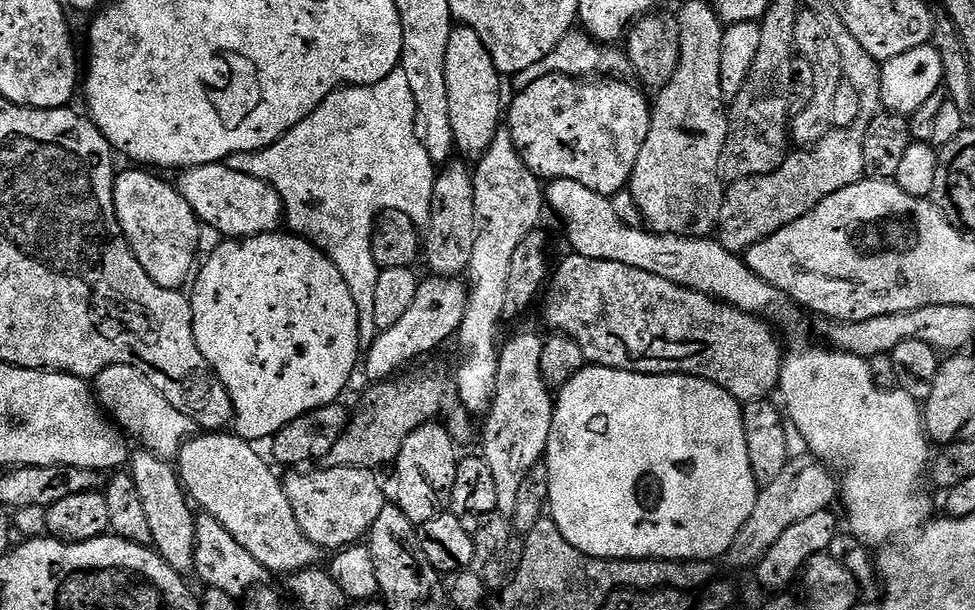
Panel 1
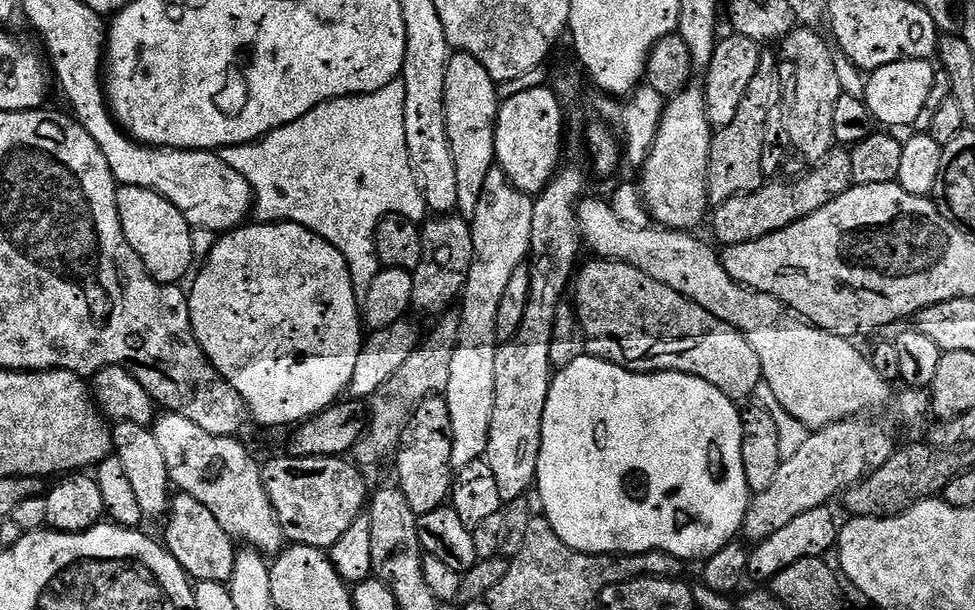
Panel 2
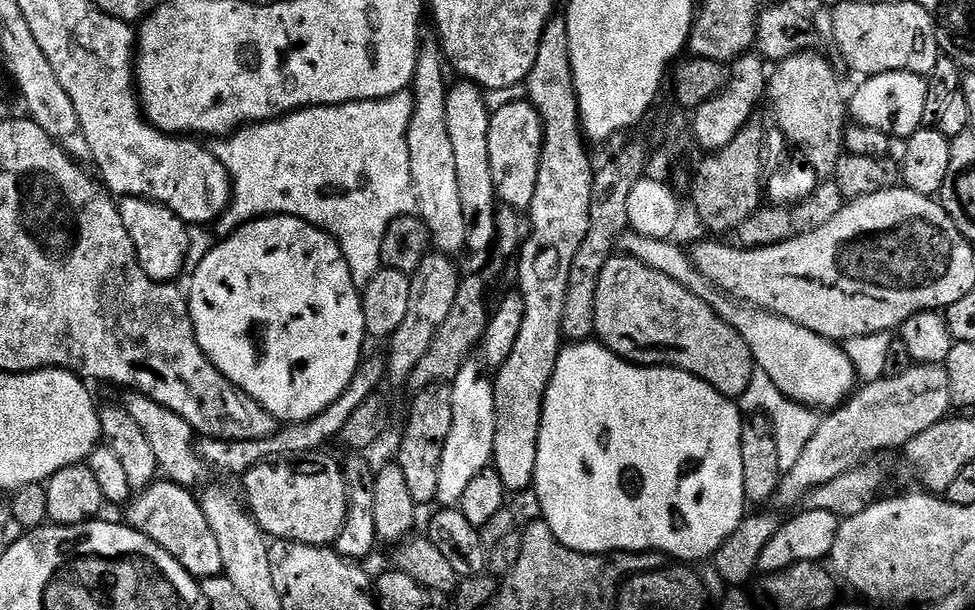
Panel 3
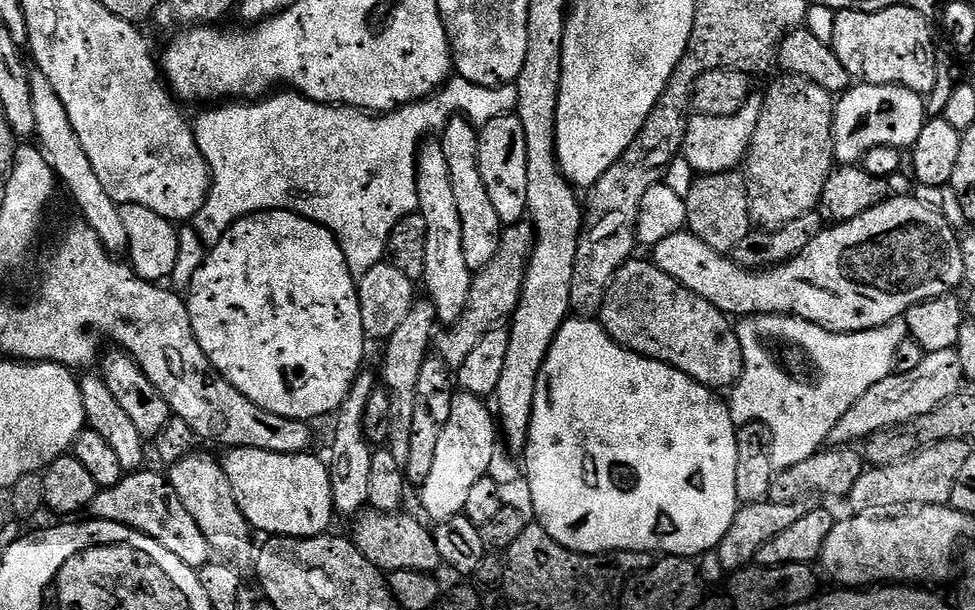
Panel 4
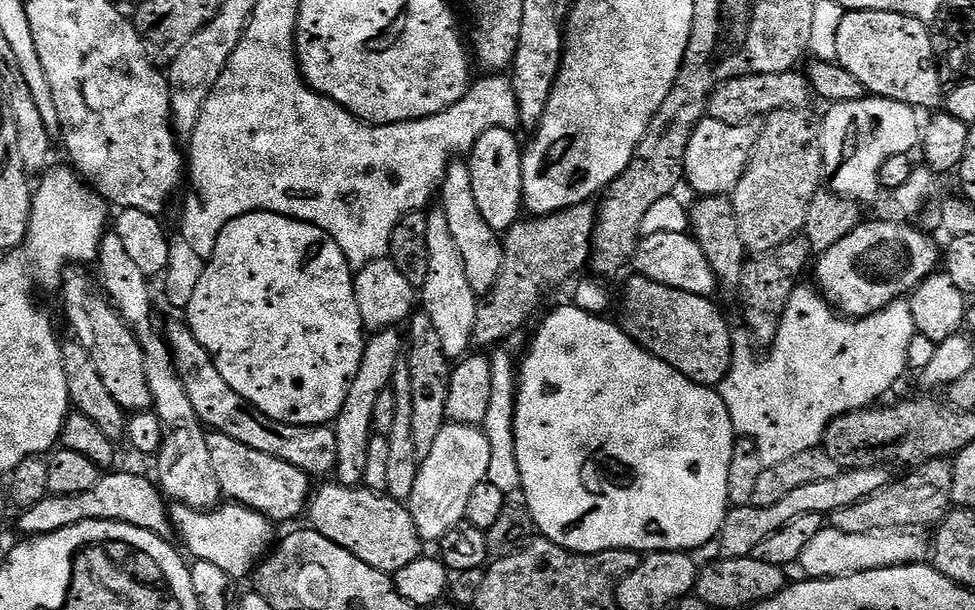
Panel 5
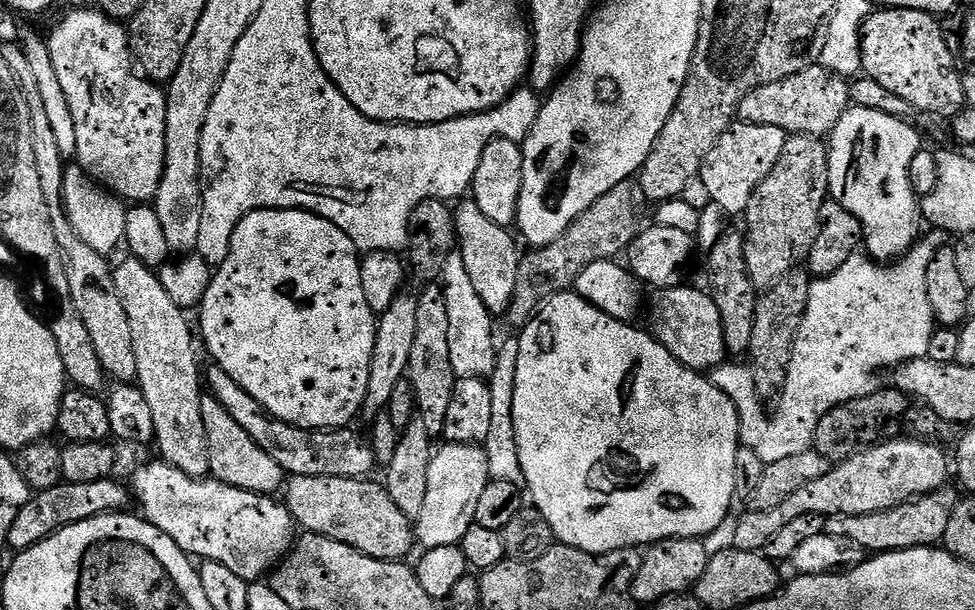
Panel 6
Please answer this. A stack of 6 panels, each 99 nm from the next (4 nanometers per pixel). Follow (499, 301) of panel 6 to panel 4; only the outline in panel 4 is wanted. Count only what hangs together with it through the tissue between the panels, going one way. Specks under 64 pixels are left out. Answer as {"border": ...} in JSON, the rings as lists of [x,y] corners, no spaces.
{"border":[[[460,114],[453,115],[444,125],[444,137],[439,137],[438,143],[446,154],[446,162],[450,162],[450,183],[454,186],[454,198],[458,202],[458,218],[462,218],[462,250],[466,254],[466,266],[479,270],[485,268],[499,250],[502,225],[490,202],[490,194],[486,194],[478,166],[480,133],[477,125],[468,120],[463,120]]]}

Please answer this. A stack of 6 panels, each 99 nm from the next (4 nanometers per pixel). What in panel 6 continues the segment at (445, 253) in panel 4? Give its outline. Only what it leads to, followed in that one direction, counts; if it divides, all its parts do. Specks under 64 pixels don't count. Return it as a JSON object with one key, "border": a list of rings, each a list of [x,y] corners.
{"border":[[[462,266],[454,268],[451,269],[452,277],[450,272],[442,284],[446,315],[450,318],[450,366],[454,366],[454,374],[462,380],[488,378],[495,368],[498,347],[497,341],[492,341],[494,316],[486,310],[482,298],[478,298],[478,290],[474,290],[470,274],[466,274]]]}

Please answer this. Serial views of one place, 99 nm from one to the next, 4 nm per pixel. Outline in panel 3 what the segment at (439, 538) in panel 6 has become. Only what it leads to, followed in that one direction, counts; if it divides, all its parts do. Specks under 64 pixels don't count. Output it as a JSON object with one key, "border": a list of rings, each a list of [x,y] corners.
{"border":[[[469,362],[458,370],[450,382],[454,422],[450,426],[450,438],[442,450],[442,466],[438,470],[438,494],[435,503],[440,506],[459,505],[462,493],[470,481],[492,463],[494,430],[496,429],[496,407],[494,406],[493,381],[483,376],[481,365]]]}

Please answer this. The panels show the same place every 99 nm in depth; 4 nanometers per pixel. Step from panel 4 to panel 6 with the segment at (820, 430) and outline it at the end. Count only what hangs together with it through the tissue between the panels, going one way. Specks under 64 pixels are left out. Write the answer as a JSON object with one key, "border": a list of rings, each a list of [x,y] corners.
{"border":[[[932,228],[925,236],[923,233],[903,259],[893,266],[881,266],[867,255],[857,254],[842,262],[842,270],[834,270],[834,274],[813,279],[808,305],[800,323],[798,338],[794,342],[790,370],[786,374],[784,389],[775,401],[776,413],[769,420],[760,405],[763,404],[762,398],[756,392],[754,378],[747,367],[735,368],[732,362],[725,362],[720,367],[713,368],[710,373],[712,385],[732,399],[740,415],[741,445],[754,450],[754,454],[758,454],[758,458],[766,466],[782,462],[782,458],[794,458],[794,454],[807,452],[813,447],[818,422],[822,422],[827,412],[851,400],[866,398],[877,391],[875,372],[880,372],[883,368],[892,370],[901,364],[910,363],[911,360],[925,359],[934,331],[928,267],[930,262],[934,262],[936,251],[949,247],[949,244],[949,233],[941,228]]]}

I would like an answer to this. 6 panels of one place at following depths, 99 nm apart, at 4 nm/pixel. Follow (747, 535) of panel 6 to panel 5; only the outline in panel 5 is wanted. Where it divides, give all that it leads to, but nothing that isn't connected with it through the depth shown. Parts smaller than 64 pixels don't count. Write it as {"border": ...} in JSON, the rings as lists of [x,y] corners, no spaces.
{"border":[[[881,466],[878,468],[854,468],[851,470],[840,470],[834,478],[826,478],[826,482],[810,482],[810,486],[798,486],[794,494],[786,494],[782,502],[765,508],[754,508],[751,506],[736,506],[724,519],[724,525],[720,528],[718,539],[721,542],[721,550],[727,558],[742,558],[750,556],[770,534],[782,530],[786,522],[798,518],[802,514],[814,514],[823,512],[831,514],[842,510],[846,506],[854,506],[866,498],[870,498],[875,492],[881,492],[890,483],[888,477],[889,469]]]}

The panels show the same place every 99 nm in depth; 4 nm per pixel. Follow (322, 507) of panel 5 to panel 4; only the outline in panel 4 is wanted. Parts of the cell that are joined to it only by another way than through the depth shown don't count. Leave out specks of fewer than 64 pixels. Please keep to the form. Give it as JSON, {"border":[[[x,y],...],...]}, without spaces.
{"border":[[[368,510],[355,521],[356,536],[354,543],[358,551],[385,574],[398,570],[414,570],[415,572],[435,573],[442,561],[438,554],[436,537],[428,532],[412,516],[404,516],[395,512]]]}

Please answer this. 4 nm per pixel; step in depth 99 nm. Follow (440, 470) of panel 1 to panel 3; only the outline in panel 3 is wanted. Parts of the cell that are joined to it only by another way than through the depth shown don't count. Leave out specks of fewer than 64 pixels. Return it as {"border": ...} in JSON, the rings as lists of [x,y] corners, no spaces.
{"border":[[[448,386],[421,388],[412,400],[412,413],[400,440],[398,463],[406,476],[407,489],[417,506],[432,504],[438,494],[438,470],[442,466],[442,450],[446,438],[450,438],[450,426],[454,422],[452,389]]]}

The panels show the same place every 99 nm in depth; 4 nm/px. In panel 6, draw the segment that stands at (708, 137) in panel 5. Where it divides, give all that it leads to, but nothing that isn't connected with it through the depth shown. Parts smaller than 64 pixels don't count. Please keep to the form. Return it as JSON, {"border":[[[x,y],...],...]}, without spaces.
{"border":[[[745,123],[725,132],[714,146],[714,150],[710,150],[700,168],[698,180],[699,183],[704,183],[704,188],[708,191],[707,199],[729,217],[739,217],[747,212],[754,190],[758,190],[758,186],[767,178],[770,170],[774,170],[788,137],[789,133],[781,128]]]}

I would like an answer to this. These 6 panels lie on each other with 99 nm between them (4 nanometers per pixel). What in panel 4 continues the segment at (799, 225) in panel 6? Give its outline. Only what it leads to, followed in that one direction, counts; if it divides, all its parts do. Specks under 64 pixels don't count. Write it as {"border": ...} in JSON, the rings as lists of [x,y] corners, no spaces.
{"border":[[[780,74],[763,97],[762,118],[758,118],[758,130],[754,130],[752,147],[746,157],[746,183],[753,221],[759,227],[761,224],[764,230],[775,230],[802,218],[802,214],[817,211],[824,199],[826,178],[832,172],[836,155],[836,143],[832,137],[834,96],[805,76]]]}

